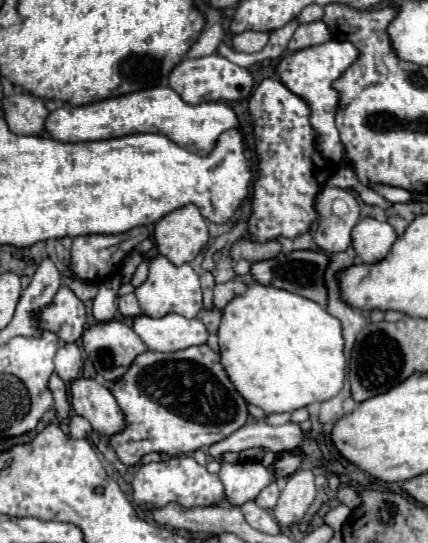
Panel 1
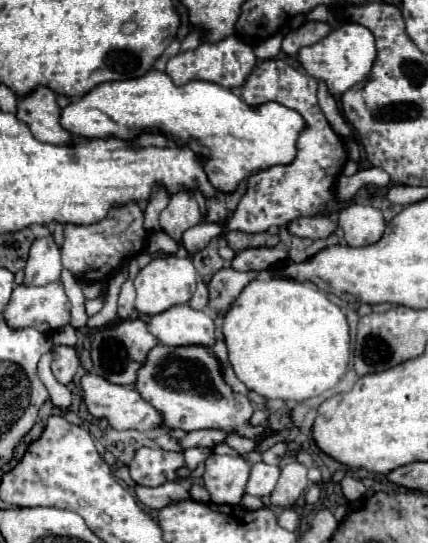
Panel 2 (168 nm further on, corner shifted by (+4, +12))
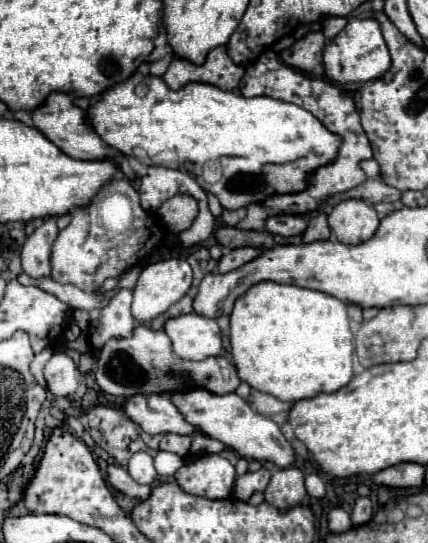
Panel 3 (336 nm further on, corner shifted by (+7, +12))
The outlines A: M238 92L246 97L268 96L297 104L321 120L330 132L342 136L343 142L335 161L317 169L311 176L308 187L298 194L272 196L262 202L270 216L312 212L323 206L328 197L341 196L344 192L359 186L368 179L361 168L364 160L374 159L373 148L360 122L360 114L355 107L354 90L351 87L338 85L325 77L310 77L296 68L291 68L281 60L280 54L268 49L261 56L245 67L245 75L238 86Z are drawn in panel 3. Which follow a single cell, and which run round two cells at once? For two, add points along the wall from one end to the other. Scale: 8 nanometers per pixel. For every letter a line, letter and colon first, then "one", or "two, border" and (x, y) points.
A: one

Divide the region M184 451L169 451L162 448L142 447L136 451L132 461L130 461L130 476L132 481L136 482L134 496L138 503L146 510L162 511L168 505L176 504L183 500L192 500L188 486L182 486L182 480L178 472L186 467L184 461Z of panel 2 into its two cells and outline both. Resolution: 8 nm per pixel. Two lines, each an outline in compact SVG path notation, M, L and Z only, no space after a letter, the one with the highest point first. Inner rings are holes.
M142 447L130 461L130 476L139 486L158 487L166 482L179 481L178 472L186 467L184 451Z
M182 480L166 482L158 487L135 487L134 496L138 503L146 510L162 511L168 505L176 504L183 500L192 500L188 486L182 486Z

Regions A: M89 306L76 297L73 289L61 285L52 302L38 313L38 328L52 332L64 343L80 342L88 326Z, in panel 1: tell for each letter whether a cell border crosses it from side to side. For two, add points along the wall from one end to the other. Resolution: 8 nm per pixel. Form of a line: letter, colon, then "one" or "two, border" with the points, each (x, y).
A: one

